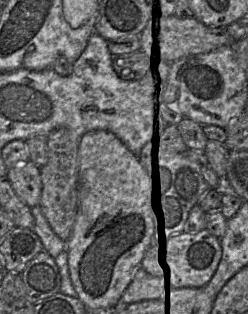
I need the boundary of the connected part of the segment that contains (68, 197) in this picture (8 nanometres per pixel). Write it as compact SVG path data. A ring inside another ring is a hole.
M63 128L53 130L45 138L47 161L39 169L40 188L37 207L46 219L53 234L65 242L76 215L76 182L78 159L76 142Z

